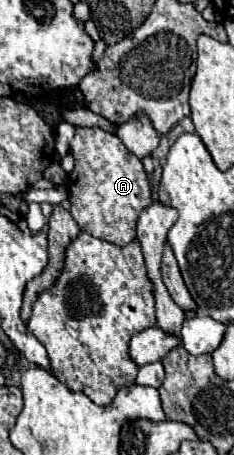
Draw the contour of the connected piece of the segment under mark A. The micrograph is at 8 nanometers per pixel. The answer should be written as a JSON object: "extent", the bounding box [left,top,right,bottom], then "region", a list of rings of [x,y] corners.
{"extent":[67,127,153,245],"region":[[[77,127],[69,151],[75,157],[75,169],[67,179],[69,211],[79,229],[109,243],[127,245],[135,239],[135,223],[141,209],[153,201],[141,159],[131,155],[113,133],[99,127]]]}

